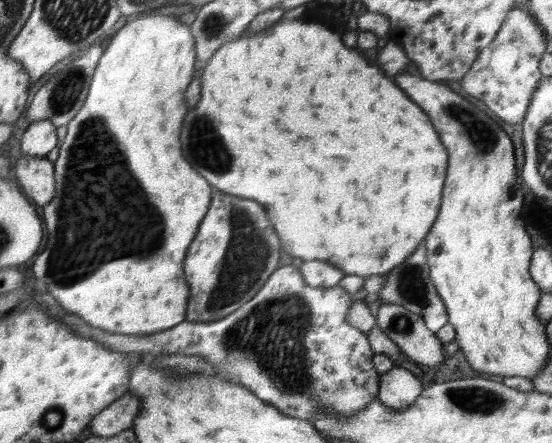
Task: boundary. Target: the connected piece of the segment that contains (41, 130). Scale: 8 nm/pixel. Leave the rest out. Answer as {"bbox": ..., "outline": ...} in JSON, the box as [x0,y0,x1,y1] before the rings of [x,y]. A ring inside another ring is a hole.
{"bbox":[21,120,57,157],"outline":[[[51,120],[34,121],[21,135],[21,154],[29,157],[47,157],[57,147],[56,127]]]}

